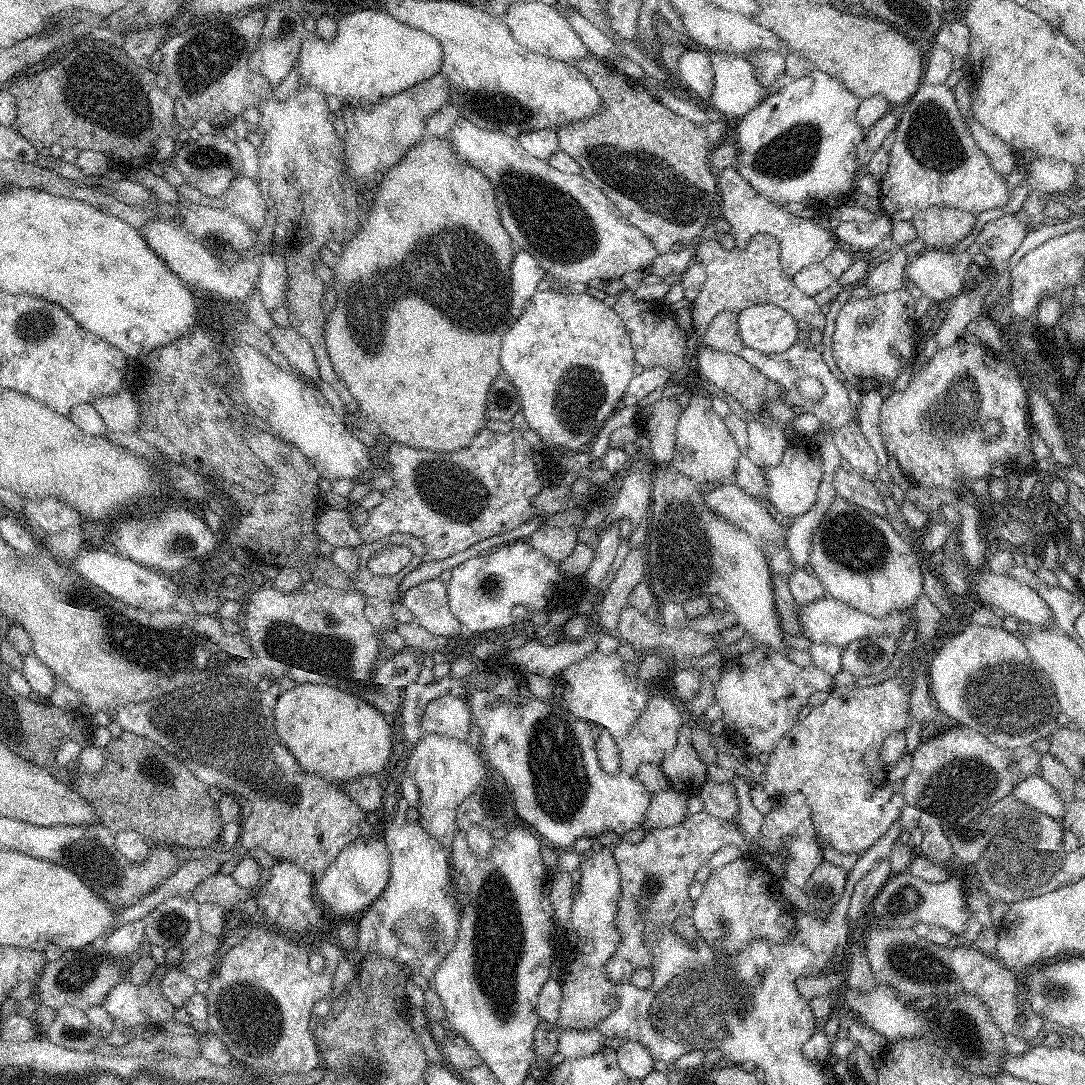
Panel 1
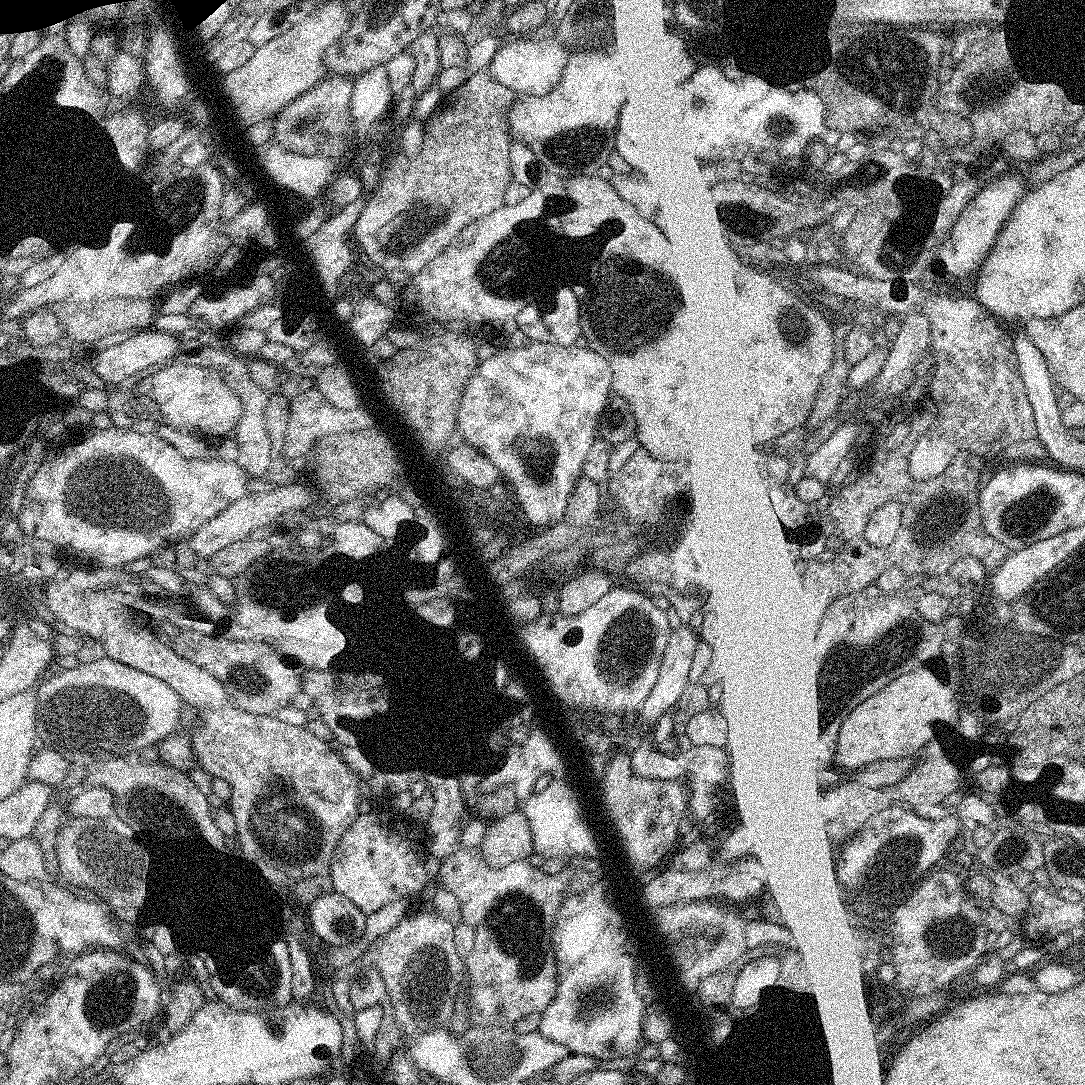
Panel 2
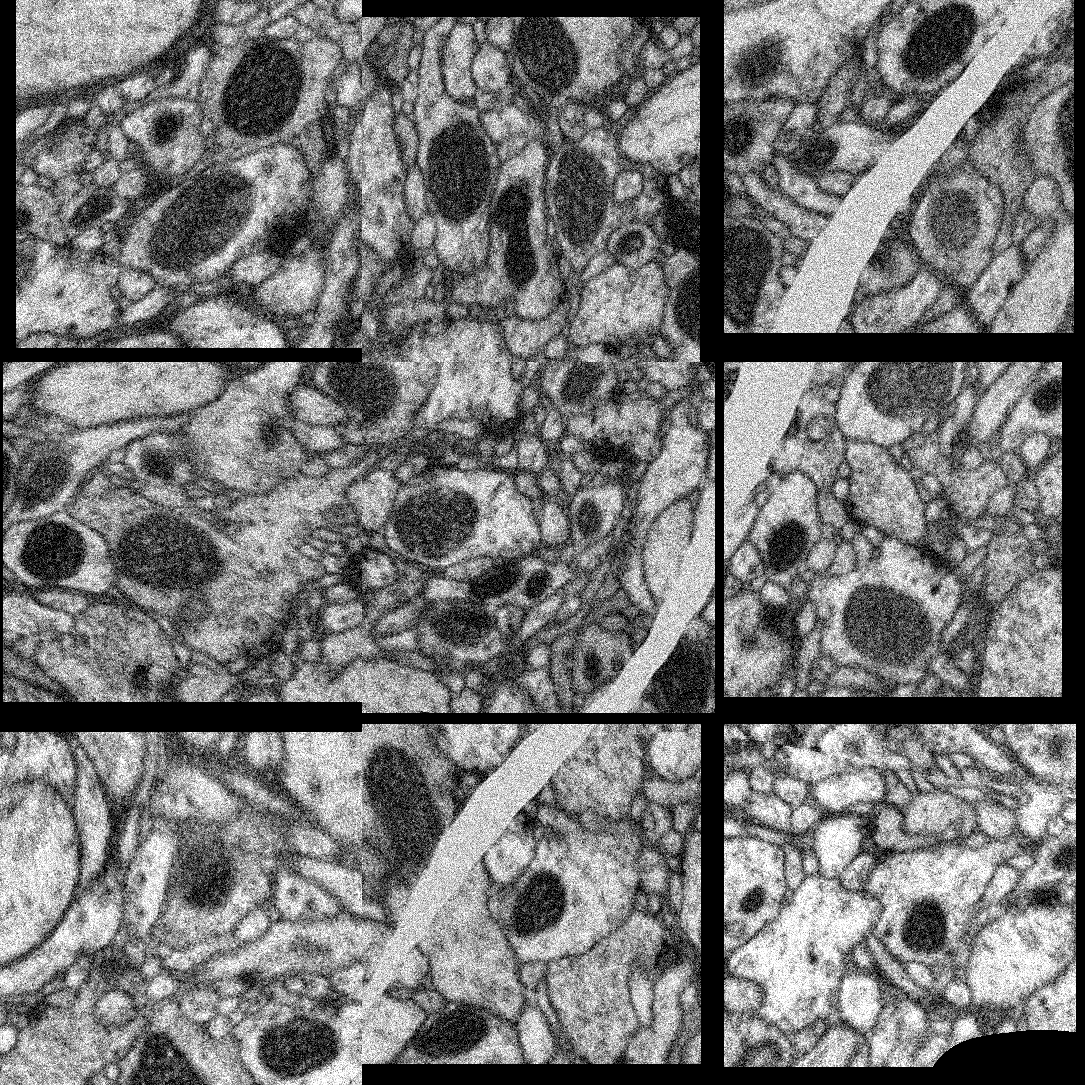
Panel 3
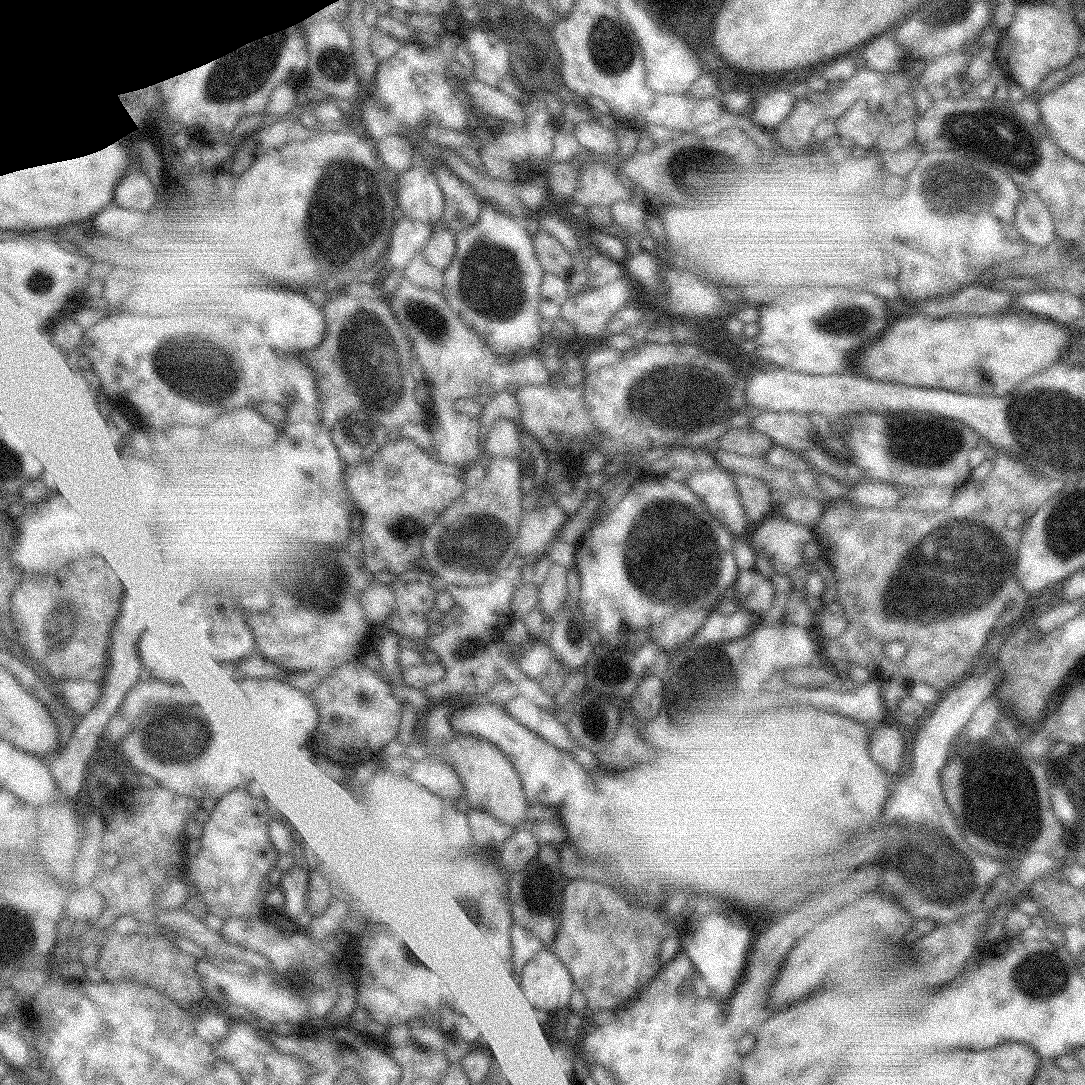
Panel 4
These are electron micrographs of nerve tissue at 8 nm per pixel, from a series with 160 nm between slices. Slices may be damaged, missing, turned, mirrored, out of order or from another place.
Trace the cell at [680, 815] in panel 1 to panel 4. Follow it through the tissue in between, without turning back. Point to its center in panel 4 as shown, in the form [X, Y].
[501, 438]

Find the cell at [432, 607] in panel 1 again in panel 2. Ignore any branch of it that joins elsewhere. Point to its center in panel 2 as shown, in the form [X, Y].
[671, 680]

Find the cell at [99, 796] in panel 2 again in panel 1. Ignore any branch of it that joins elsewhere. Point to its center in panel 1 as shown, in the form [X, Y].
[1033, 790]

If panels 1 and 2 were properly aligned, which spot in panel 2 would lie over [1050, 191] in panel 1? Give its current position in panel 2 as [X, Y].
[21, 296]

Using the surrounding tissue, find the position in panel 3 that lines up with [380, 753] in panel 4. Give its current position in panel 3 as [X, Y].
[794, 472]

